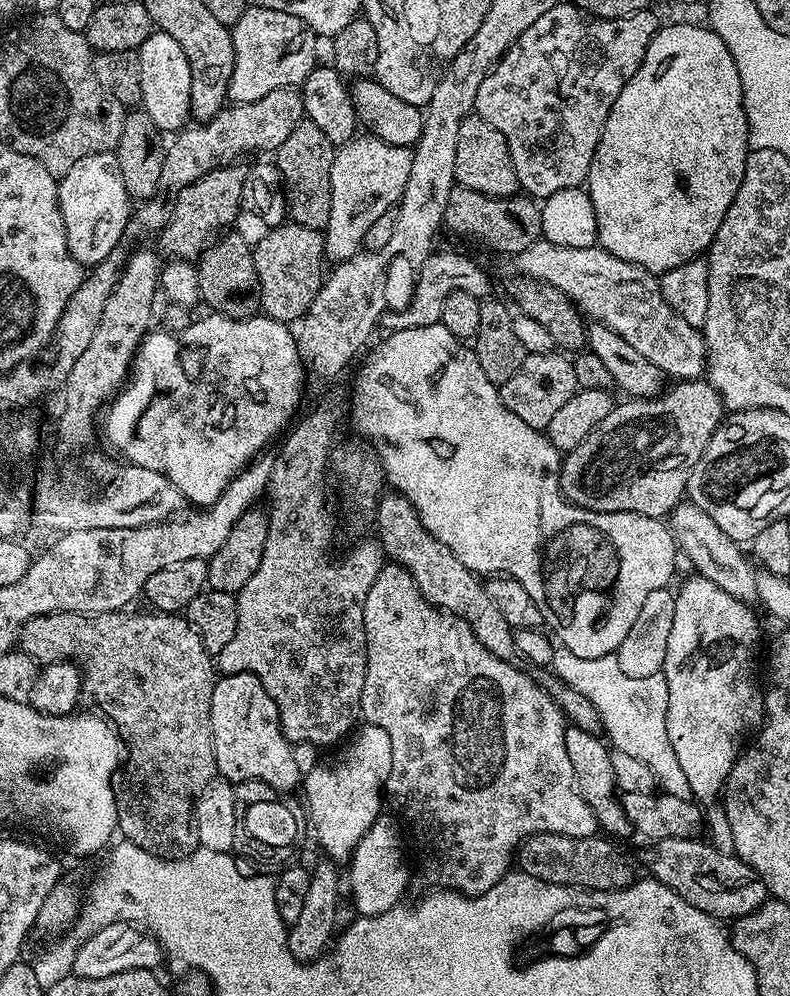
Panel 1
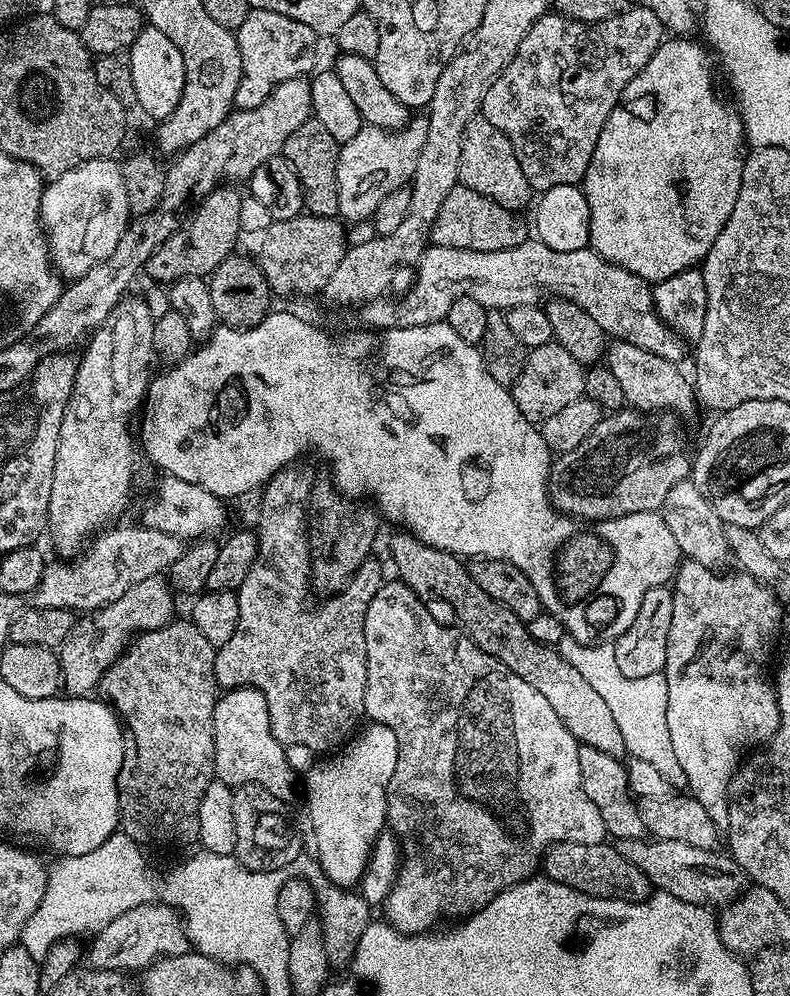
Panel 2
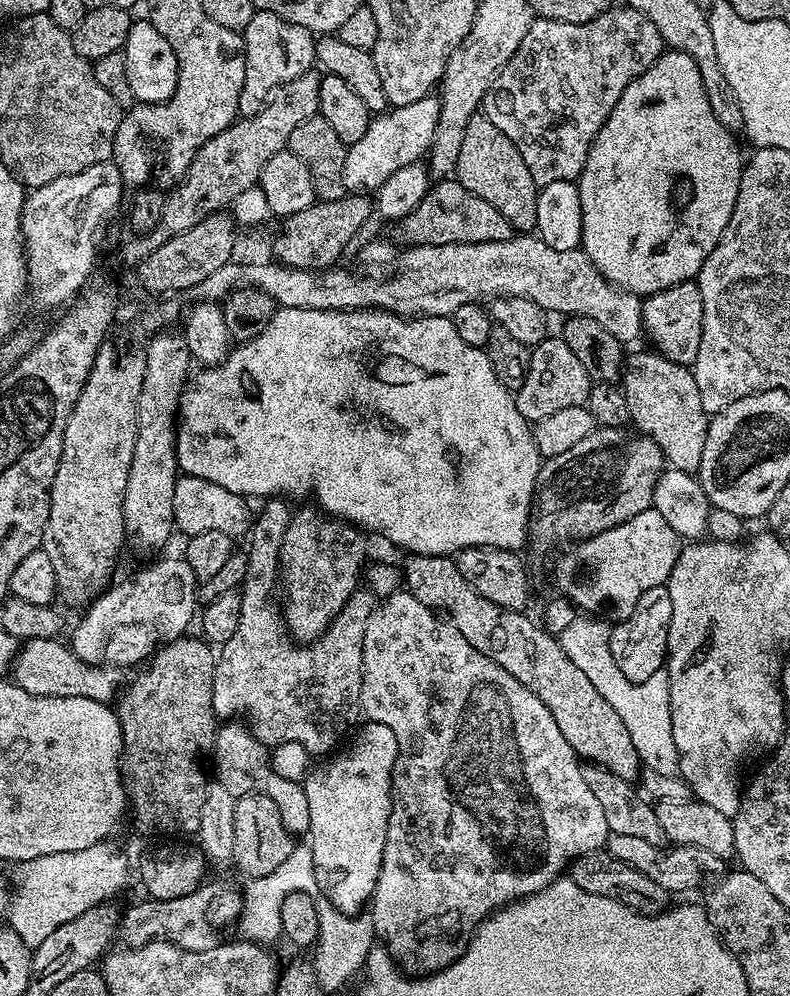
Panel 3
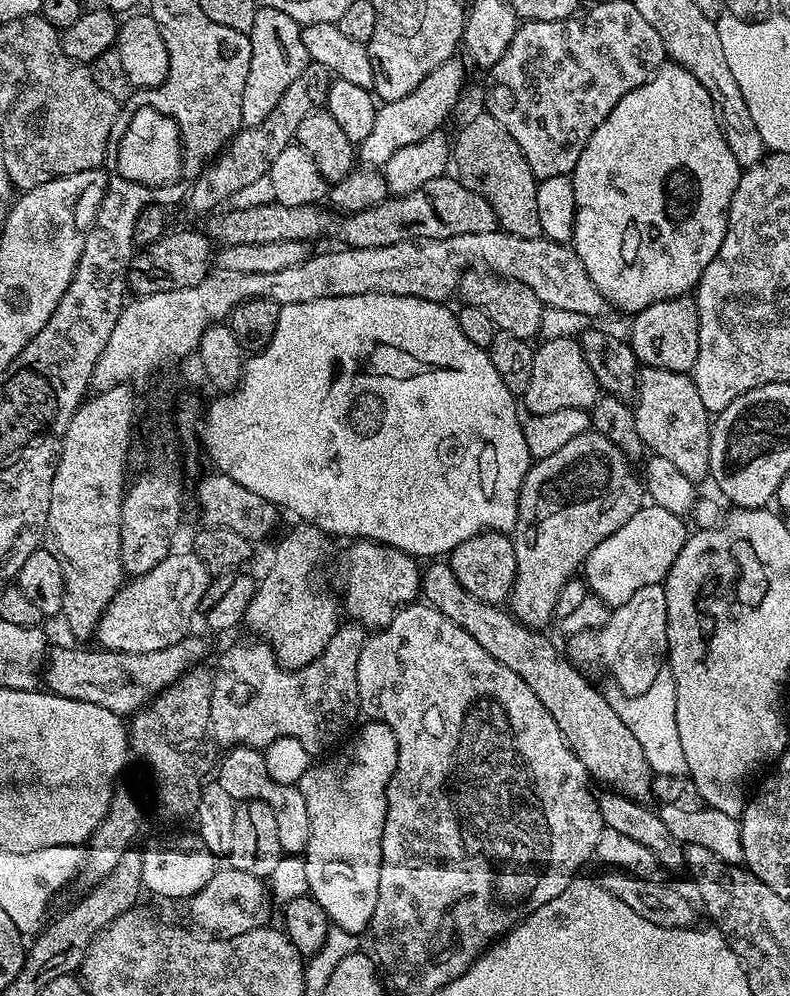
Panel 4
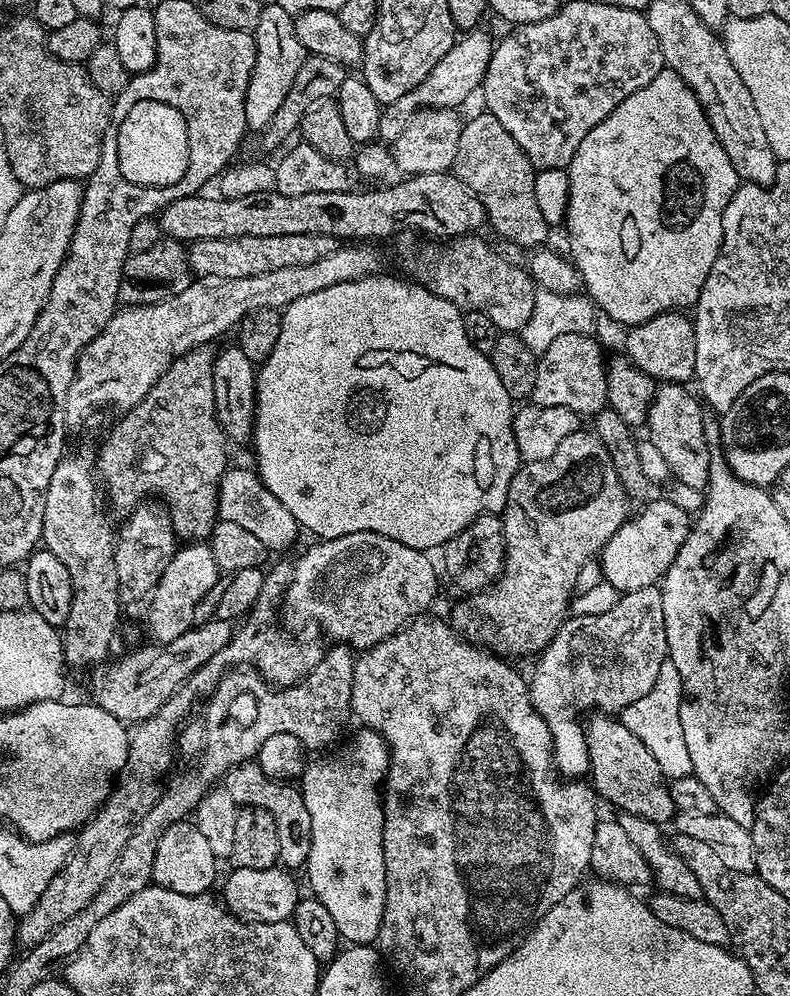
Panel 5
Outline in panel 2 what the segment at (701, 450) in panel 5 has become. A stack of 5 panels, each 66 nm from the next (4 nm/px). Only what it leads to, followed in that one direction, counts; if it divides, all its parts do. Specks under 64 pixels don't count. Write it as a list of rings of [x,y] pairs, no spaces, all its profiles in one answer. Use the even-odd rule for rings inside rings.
[[[616,340],[609,343],[606,349],[606,366],[622,385],[624,402],[629,409],[645,414],[671,414],[677,418],[685,418],[698,408],[693,381],[684,377],[677,361],[658,358],[658,354],[642,350],[642,346]]]

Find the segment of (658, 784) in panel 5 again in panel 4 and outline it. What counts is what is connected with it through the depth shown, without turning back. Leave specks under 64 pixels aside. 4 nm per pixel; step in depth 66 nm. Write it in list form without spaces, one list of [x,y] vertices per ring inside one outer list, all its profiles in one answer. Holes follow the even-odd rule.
[[[432,562],[429,564],[432,565],[423,569],[420,578],[420,590],[423,599],[442,614],[446,614],[446,618],[450,618],[455,624],[462,626],[462,630],[466,630],[466,634],[470,634],[470,638],[474,638],[474,642],[478,642],[478,646],[482,646],[482,650],[486,650],[486,654],[490,654],[490,658],[510,666],[510,670],[514,670],[514,674],[518,674],[522,678],[522,682],[526,682],[526,686],[530,686],[530,690],[534,690],[534,694],[538,694],[540,706],[547,710],[548,715],[554,718],[554,722],[558,722],[558,730],[564,732],[568,747],[579,758],[582,766],[588,771],[589,777],[595,783],[597,780],[598,783],[604,784],[600,786],[605,789],[620,792],[631,800],[647,801],[652,796],[652,778],[654,775],[652,767],[646,762],[646,755],[642,754],[642,746],[638,744],[638,739],[634,738],[634,734],[630,734],[629,727],[614,712],[607,695],[603,691],[600,693],[544,637],[545,633],[543,631],[527,628],[525,624],[520,623],[515,616],[503,607],[475,600],[470,593],[462,590],[458,578],[454,578],[452,568],[448,563]]]

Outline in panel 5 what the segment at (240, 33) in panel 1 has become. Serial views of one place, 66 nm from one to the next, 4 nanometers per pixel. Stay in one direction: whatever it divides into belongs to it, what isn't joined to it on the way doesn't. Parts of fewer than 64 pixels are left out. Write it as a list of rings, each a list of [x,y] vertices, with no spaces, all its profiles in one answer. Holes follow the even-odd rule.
[[[268,2],[260,9],[258,26],[254,30],[256,38],[256,62],[252,77],[248,83],[246,94],[246,116],[249,129],[253,133],[263,133],[276,114],[282,102],[290,94],[294,80],[298,78],[298,70],[302,70],[302,62],[306,53],[302,42],[298,42],[298,34],[294,30],[293,13],[282,10],[275,2]]]

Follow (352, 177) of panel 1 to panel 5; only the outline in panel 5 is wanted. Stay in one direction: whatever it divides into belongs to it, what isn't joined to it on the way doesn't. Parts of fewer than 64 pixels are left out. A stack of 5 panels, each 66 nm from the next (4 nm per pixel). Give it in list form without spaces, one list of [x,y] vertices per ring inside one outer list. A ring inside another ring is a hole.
[[[472,30],[461,35],[453,44],[450,51],[443,56],[430,70],[430,74],[410,94],[402,94],[398,102],[387,105],[380,113],[379,139],[384,142],[396,141],[404,132],[404,128],[411,122],[413,114],[422,108],[451,108],[459,109],[463,100],[472,96],[472,91],[479,89],[484,83],[484,76],[488,73],[494,40],[484,33],[484,30]]]

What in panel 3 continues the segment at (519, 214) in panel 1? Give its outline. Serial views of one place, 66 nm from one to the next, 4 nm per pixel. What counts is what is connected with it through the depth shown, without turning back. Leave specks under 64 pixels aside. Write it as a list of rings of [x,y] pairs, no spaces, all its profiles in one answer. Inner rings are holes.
[[[444,178],[433,183],[422,202],[413,212],[406,214],[400,221],[396,236],[401,245],[413,244],[477,244],[478,242],[502,242],[514,235],[514,229],[486,198],[466,190],[455,178]]]

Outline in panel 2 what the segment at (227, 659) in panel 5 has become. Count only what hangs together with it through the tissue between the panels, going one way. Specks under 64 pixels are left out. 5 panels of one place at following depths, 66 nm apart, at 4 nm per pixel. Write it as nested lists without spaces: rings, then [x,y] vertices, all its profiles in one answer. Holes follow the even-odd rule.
[[[324,468],[320,472],[318,470],[312,479],[306,506],[309,513],[315,516],[314,529],[309,537],[312,558],[310,580],[315,589],[317,587],[324,592],[322,594],[335,594],[341,588],[347,587],[357,569],[371,557],[382,518],[374,504],[342,498],[332,480],[331,471]],[[316,514],[318,514],[317,518]]]

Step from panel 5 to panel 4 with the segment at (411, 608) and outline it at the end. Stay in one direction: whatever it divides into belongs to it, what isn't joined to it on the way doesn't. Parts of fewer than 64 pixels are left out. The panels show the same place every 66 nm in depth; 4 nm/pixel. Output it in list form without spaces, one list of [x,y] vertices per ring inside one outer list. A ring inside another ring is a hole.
[[[367,538],[357,539],[344,556],[344,600],[343,611],[349,612],[355,623],[368,630],[385,628],[394,614],[413,603],[421,595],[420,578],[422,568],[417,557],[389,544],[378,544]]]

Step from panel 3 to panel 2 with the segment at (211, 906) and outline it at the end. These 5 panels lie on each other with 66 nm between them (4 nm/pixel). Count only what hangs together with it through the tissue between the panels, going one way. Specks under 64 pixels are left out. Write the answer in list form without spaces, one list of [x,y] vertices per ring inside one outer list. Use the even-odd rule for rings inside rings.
[[[149,902],[118,914],[118,918],[95,933],[91,940],[92,945],[86,948],[86,960],[91,967],[111,972],[124,972],[128,968],[143,970],[164,956],[177,955],[185,947],[186,929],[175,908]]]

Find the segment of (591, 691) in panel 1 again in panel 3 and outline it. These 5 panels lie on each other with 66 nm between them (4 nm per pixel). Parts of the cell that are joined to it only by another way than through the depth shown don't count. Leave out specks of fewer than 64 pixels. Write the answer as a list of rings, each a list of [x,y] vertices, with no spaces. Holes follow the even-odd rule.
[[[578,614],[566,629],[562,630],[557,640],[566,656],[574,666],[585,674],[594,685],[594,690],[618,713],[618,718],[626,725],[634,748],[639,754],[641,763],[647,768],[658,770],[658,774],[677,775],[680,770],[678,750],[674,746],[674,734],[670,722],[669,702],[666,698],[651,700],[648,697],[649,685],[644,682],[633,682],[626,678],[622,668],[610,650],[609,640],[612,637],[611,623],[605,619],[588,614]]]

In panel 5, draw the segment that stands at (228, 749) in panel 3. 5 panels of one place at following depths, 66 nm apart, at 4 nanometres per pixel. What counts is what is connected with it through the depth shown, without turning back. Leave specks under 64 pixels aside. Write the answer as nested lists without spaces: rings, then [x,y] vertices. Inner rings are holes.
[[[245,762],[232,769],[222,781],[223,787],[228,789],[230,798],[238,806],[249,808],[261,808],[266,810],[274,818],[274,826],[278,826],[278,854],[279,863],[285,869],[303,869],[310,858],[310,826],[312,825],[312,809],[309,801],[299,792],[292,788],[291,783],[271,780],[262,772],[256,762]]]

